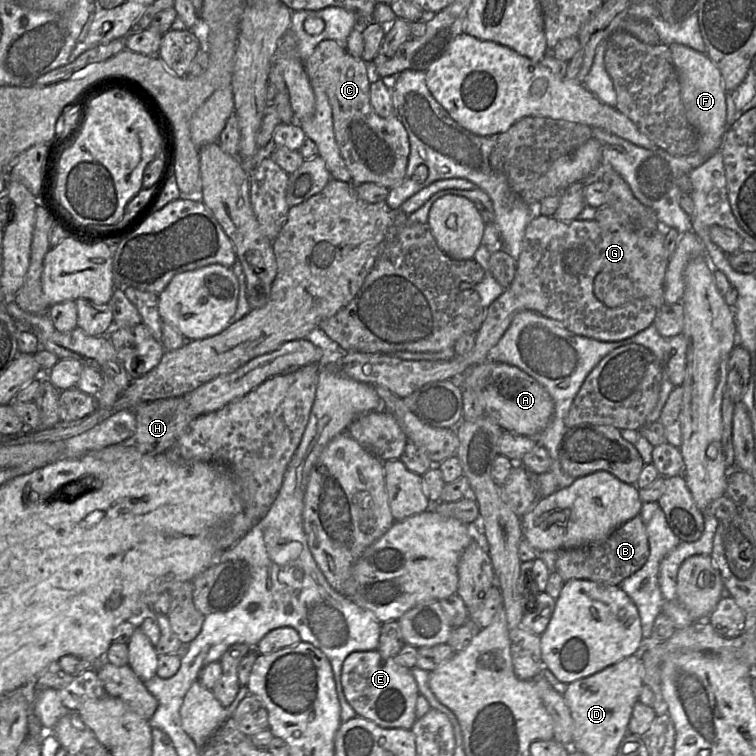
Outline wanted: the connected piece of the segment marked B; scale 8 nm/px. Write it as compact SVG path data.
M640 514L617 527L605 540L584 544L558 552L555 571L565 580L589 579L606 585L619 585L622 580L639 570L649 557L646 524Z

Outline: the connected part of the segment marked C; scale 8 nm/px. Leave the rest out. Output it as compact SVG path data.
M334 40L321 41L315 47L313 54L304 62L311 86L321 87L329 99L336 143L351 174L351 183L354 185L375 183L391 190L404 181L410 154L410 141L408 133L397 115L383 118L374 111L370 102L370 86L373 74L369 65L361 57L350 55Z

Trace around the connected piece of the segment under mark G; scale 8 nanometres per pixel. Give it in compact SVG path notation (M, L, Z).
M609 206L597 209L595 219L589 221L575 219L571 222L562 222L553 217L535 215L525 228L514 280L487 308L471 351L450 360L437 361L408 361L383 353L348 352L322 365L322 369L331 369L341 376L373 386L383 386L403 399L430 382L456 379L467 369L489 359L491 349L508 329L516 313L522 310L534 311L560 322L575 334L600 341L629 338L653 324L656 309L665 304L663 286L669 264L664 249L665 234L665 227L660 227L649 237L639 236L627 230L616 212Z

